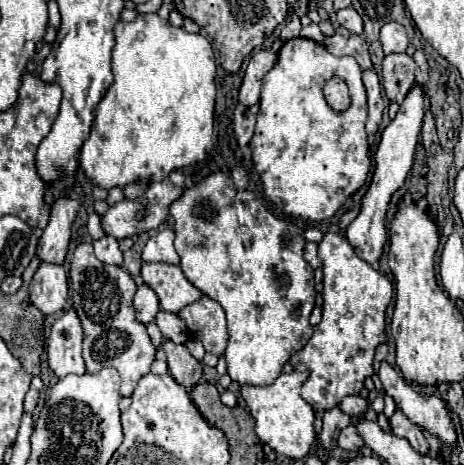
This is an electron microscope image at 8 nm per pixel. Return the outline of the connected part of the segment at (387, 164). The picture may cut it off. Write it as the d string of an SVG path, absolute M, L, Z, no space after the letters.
M414 82L412 90L406 94L404 102L400 104L400 110L396 114L396 118L384 128L382 132L382 140L378 144L376 150L376 168L370 182L368 192L362 198L362 206L358 216L350 222L350 226L346 228L346 240L352 244L352 248L356 250L356 254L366 260L368 264L374 264L382 252L384 252L384 244L388 239L386 225L386 208L390 202L390 196L404 184L406 174L412 168L412 160L414 160L414 150L418 144L418 134L422 128L422 118L424 118L424 108L426 108L426 94L424 94L424 86Z

